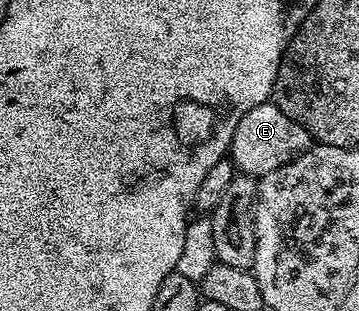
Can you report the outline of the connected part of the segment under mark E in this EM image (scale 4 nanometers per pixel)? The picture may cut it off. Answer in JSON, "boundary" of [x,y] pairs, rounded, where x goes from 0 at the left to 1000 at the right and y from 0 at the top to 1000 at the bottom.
{"boundary":[[[741,331],[699,344],[699,357],[688,357],[677,383],[666,383],[655,434],[638,463],[635,502],[674,559],[721,576],[794,531],[830,492],[847,492],[864,463],[866,444],[852,415],[833,408],[822,383],[799,383],[799,370],[788,370],[772,338]]]}

